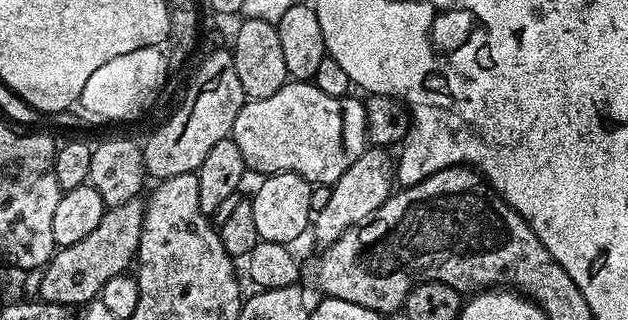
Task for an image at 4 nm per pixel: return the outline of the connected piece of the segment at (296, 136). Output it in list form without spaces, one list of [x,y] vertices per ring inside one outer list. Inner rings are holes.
[[[290,80],[267,99],[246,100],[231,136],[250,169],[266,175],[294,173],[313,185],[333,186],[347,171],[340,149],[341,119],[337,104],[338,97],[323,95],[317,85]]]

